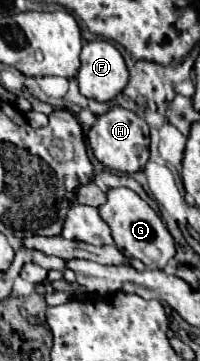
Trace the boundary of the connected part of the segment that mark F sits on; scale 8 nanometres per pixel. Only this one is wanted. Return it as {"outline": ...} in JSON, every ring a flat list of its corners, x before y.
{"outline":[[95,40,87,42,81,50,77,82,83,96,97,102,109,102,125,90,129,70,121,52,111,42]]}

